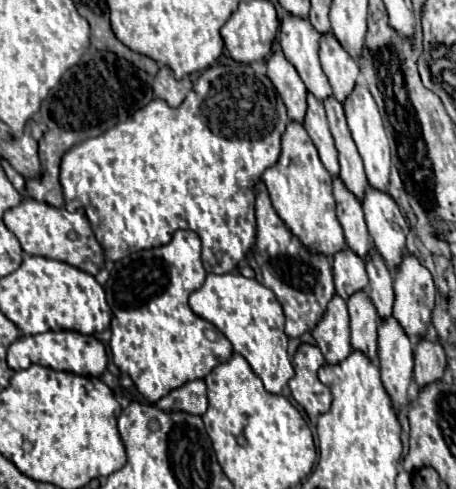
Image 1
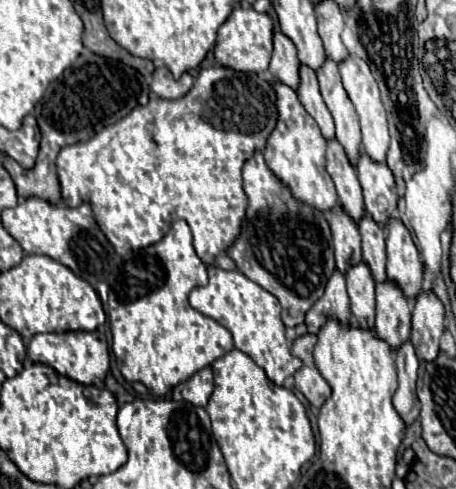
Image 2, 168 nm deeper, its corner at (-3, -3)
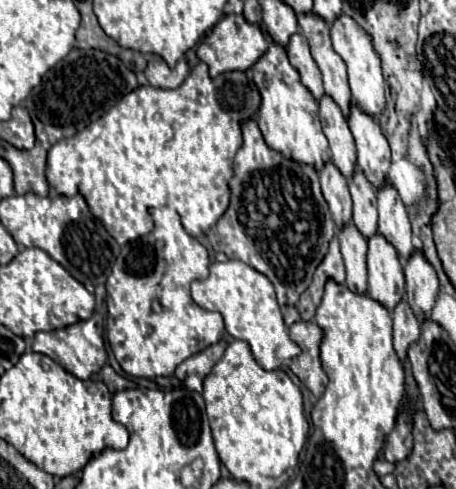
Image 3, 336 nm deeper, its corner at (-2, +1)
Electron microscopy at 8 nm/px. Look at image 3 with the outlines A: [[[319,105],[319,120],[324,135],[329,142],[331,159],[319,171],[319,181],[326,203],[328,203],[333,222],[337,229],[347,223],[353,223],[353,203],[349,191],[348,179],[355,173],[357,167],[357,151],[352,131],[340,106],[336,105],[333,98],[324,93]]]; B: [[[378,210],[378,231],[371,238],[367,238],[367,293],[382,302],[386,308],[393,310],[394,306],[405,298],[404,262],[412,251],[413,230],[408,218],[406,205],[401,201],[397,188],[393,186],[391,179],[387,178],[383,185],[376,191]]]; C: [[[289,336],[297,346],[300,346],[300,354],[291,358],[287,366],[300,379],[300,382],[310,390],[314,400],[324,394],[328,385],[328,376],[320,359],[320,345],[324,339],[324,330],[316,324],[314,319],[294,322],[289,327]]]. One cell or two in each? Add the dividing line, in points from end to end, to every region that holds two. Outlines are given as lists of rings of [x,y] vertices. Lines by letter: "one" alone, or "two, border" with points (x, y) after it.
A: two, border (331, 159), (338, 169), (347, 179)
B: two, border (379, 230), (395, 249), (402, 261)
C: one

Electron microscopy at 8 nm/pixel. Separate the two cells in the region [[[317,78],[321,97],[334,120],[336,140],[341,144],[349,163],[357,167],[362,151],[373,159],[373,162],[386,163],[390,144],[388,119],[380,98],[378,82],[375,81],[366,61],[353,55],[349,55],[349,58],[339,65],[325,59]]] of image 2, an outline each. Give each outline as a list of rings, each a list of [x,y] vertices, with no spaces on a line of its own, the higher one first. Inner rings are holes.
[[[349,55],[345,62],[338,65],[342,76],[342,83],[346,91],[347,97],[357,111],[357,117],[360,124],[362,134],[362,151],[373,159],[373,162],[386,163],[387,150],[389,150],[390,132],[388,132],[388,119],[382,98],[380,98],[380,90],[378,82],[375,81],[371,74],[369,66],[364,59]]]
[[[325,59],[317,78],[321,97],[334,120],[336,140],[341,144],[349,163],[357,167],[362,153],[362,134],[357,111],[347,97],[338,64]]]

